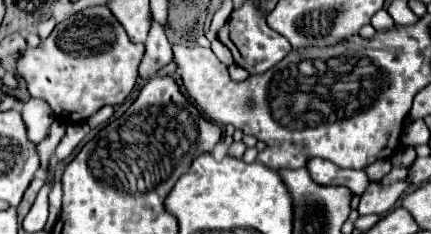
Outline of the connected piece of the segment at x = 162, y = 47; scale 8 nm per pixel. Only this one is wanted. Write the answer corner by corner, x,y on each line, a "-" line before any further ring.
152,24
150,36
146,40
146,54
140,62
138,74
142,80
154,78
166,64
172,62
172,46
166,40
166,32
160,24

